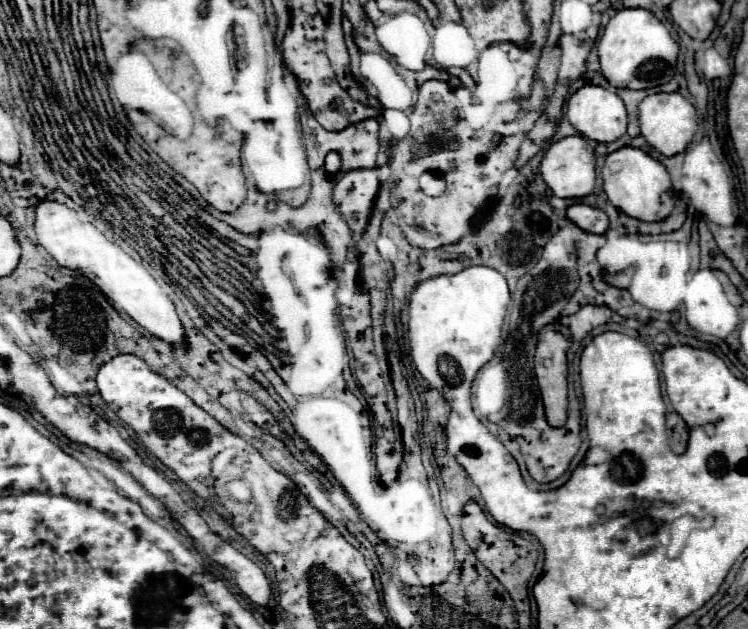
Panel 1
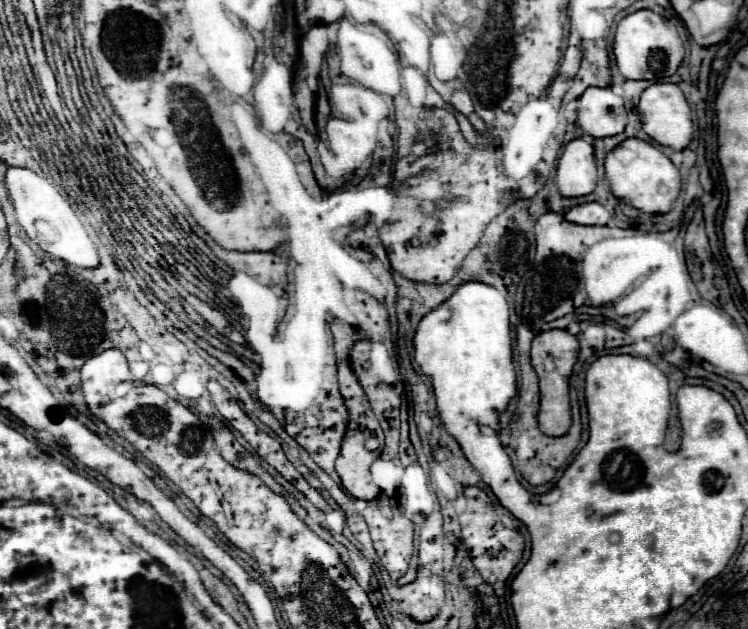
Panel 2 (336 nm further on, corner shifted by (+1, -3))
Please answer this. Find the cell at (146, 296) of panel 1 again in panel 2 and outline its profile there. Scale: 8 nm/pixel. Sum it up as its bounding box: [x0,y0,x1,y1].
[6,167,100,269]

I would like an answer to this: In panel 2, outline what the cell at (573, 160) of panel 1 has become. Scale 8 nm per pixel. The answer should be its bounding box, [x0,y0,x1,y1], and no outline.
[556,139,596,197]

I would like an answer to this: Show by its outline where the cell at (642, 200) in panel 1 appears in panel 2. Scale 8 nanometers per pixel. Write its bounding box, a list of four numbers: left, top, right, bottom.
[604,139,680,213]

